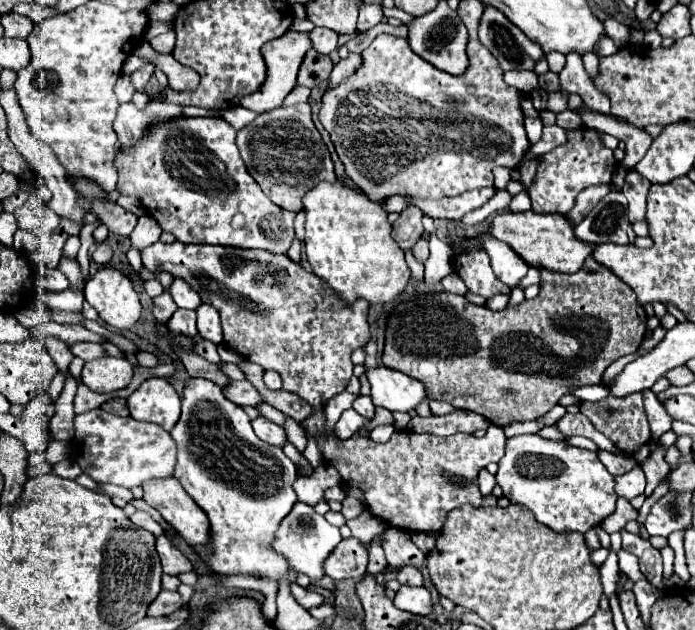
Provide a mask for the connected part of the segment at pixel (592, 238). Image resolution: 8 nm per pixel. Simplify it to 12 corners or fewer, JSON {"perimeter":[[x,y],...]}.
{"perimeter":[[605,195],[575,227],[587,243],[627,241],[627,203]]}

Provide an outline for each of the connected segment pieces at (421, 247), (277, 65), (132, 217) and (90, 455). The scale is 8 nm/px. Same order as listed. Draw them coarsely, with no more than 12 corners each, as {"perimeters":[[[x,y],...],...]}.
{"perimeters":[[[425,237],[415,243],[413,255],[421,263],[429,257],[429,241]],[[285,33],[261,53],[267,79],[241,107],[267,113],[297,85],[309,33]],[[107,199],[91,211],[115,235],[129,237],[137,215]],[[75,415],[73,459],[93,481],[127,489],[173,475],[161,425]]]}

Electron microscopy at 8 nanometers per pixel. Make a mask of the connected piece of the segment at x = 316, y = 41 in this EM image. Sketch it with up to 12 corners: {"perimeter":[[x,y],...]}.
{"perimeter":[[327,27],[311,31],[313,49],[329,55],[337,49],[339,35]]}

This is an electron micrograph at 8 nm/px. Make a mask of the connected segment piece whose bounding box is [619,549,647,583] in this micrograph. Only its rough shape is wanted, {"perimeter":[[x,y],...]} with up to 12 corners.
{"perimeter":[[619,551],[619,567],[635,583],[647,579],[637,557]]}

